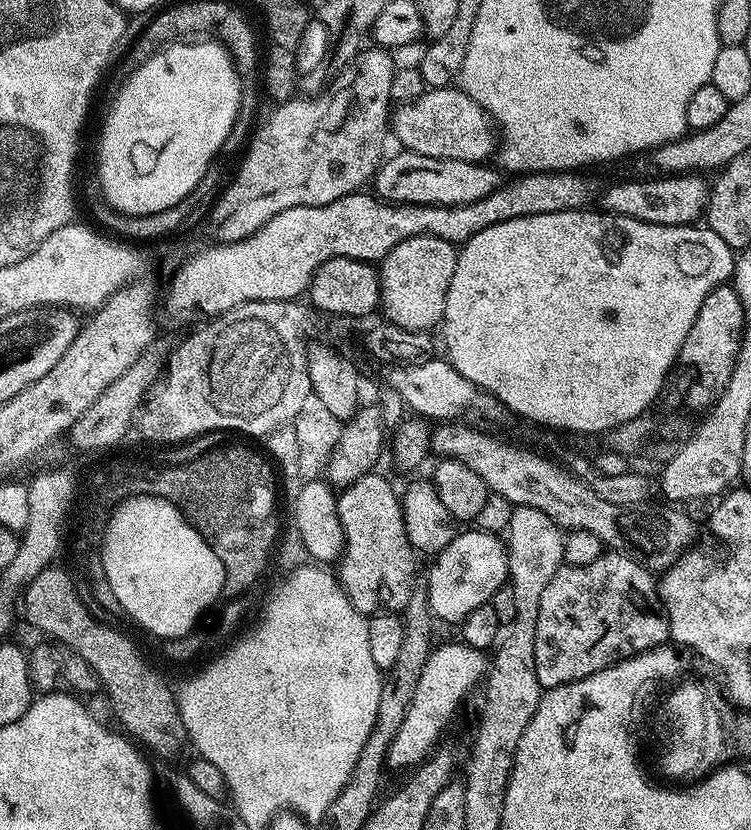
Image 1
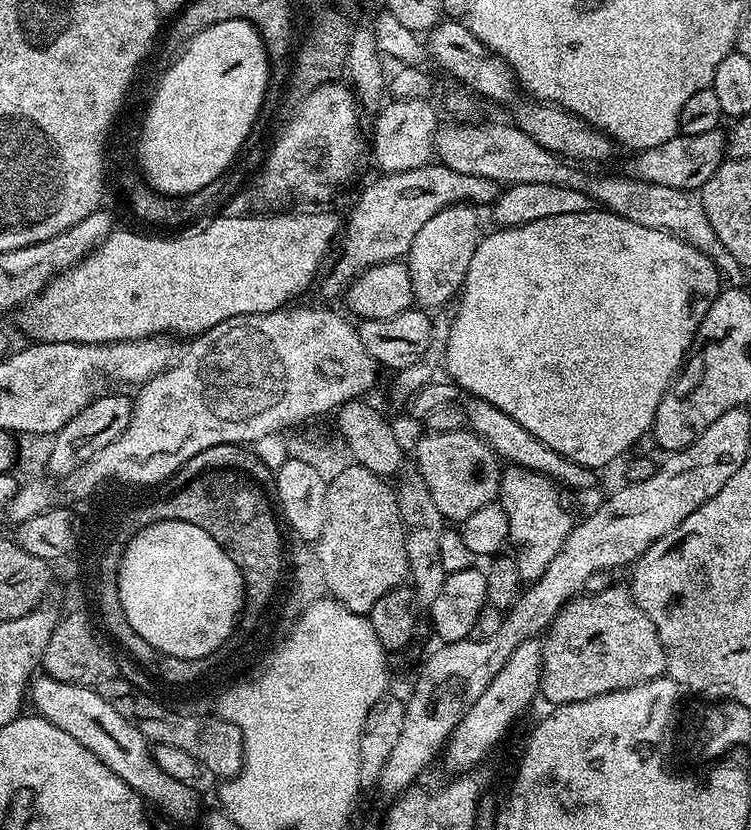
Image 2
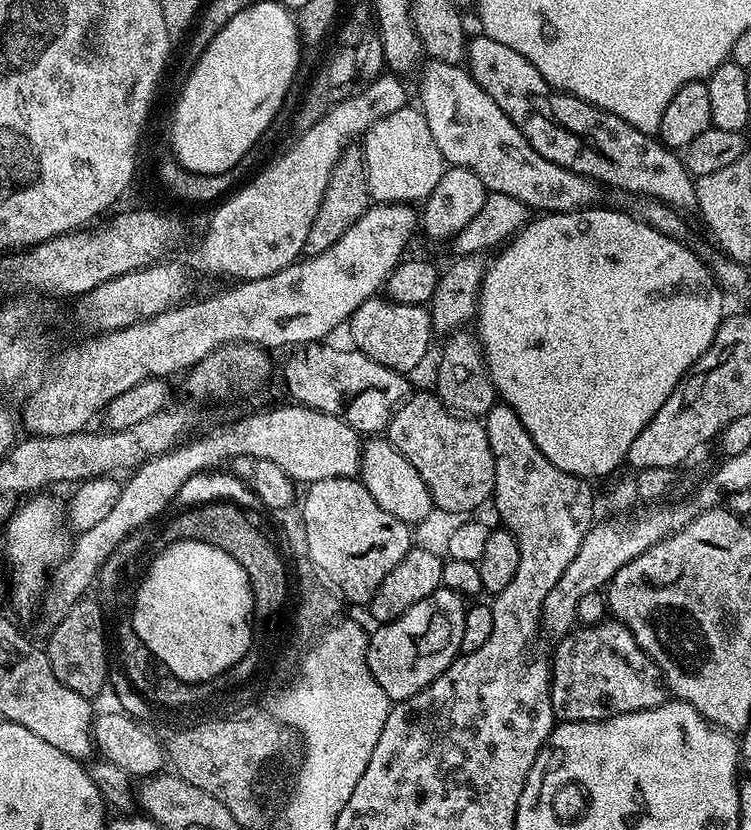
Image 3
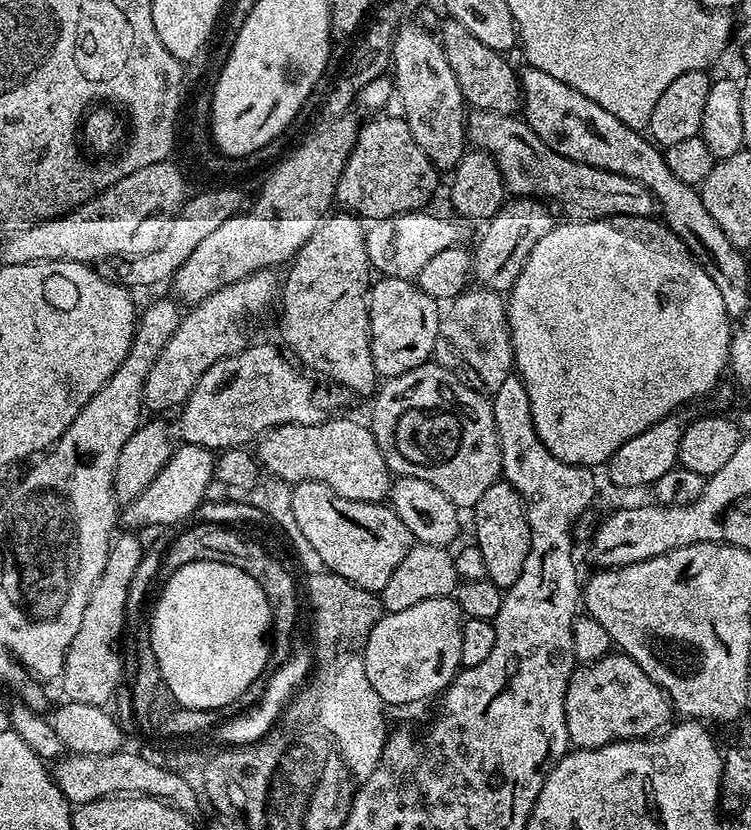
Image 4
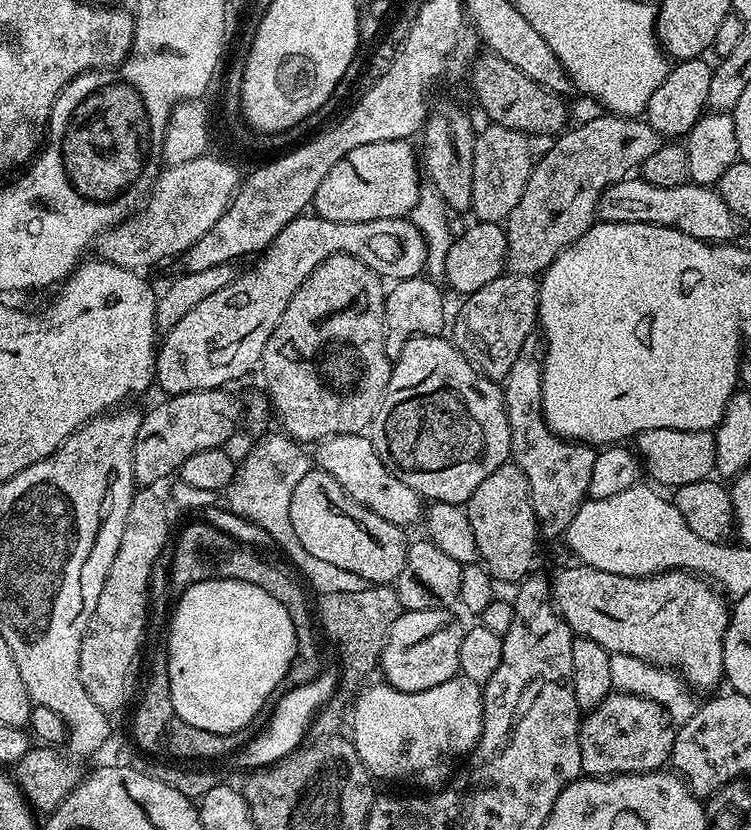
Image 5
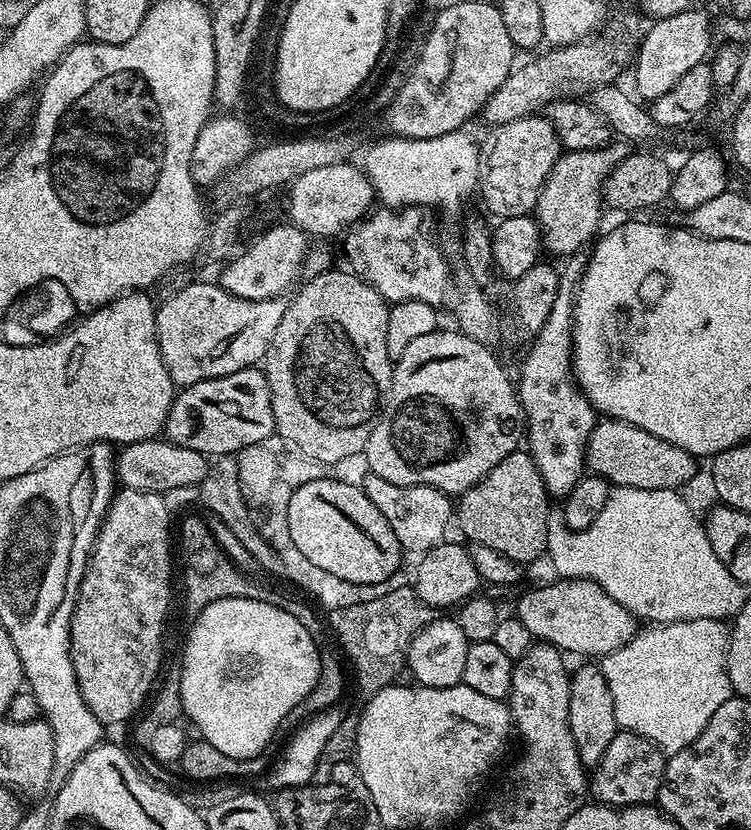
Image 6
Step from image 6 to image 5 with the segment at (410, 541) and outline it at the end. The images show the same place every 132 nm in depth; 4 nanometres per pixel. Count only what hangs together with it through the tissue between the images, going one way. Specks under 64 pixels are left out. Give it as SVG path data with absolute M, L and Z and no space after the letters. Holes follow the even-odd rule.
M351 432L341 436L330 436L319 441L317 448L320 449L314 452L315 463L340 483L342 490L346 490L346 494L354 498L354 502L374 510L378 518L386 518L386 522L397 524L399 528L407 529L408 524L421 523L422 497L414 490L410 490L410 486L406 486L402 478L395 476L384 465L367 435Z

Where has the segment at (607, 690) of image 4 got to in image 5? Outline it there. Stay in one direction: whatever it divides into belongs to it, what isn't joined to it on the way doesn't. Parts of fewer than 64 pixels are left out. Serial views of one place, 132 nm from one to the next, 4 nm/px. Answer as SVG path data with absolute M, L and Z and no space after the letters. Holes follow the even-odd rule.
M613 690L580 721L580 771L588 778L661 771L671 761L675 737L676 728L662 706Z

